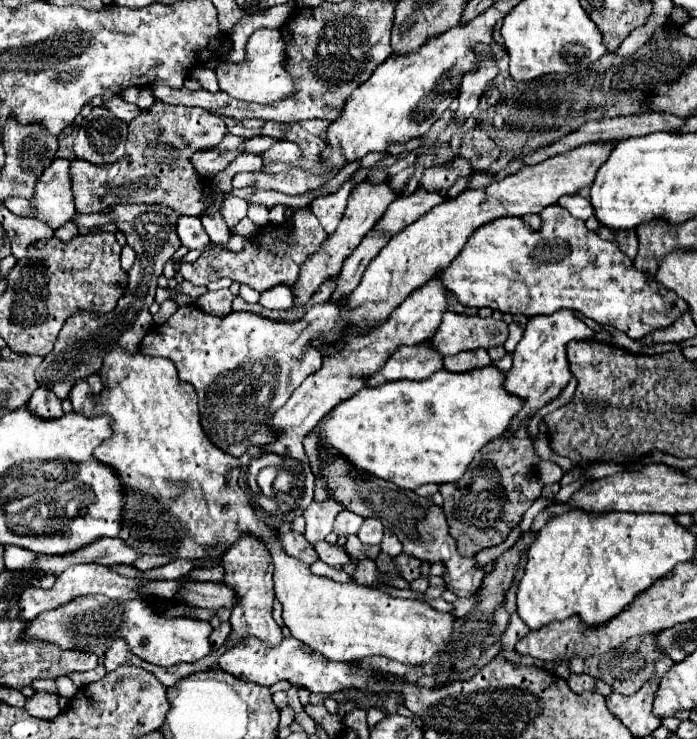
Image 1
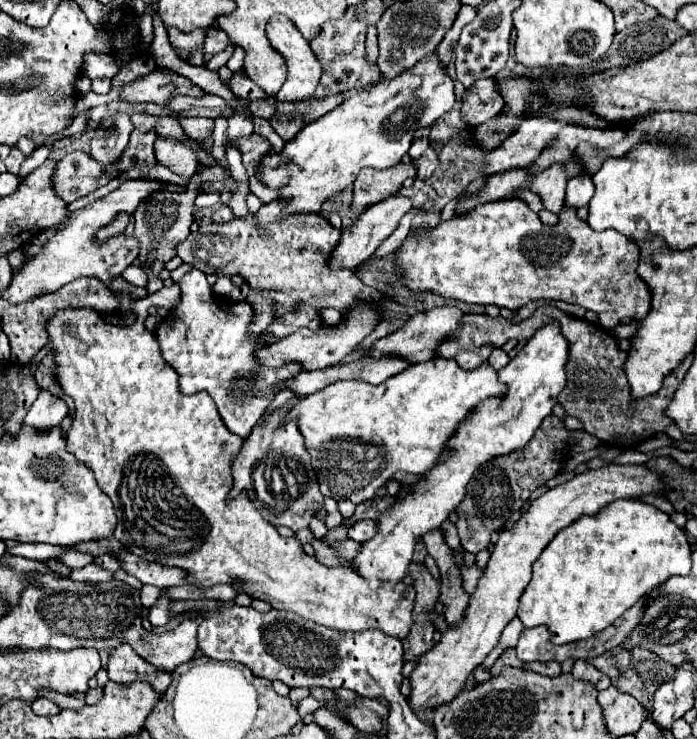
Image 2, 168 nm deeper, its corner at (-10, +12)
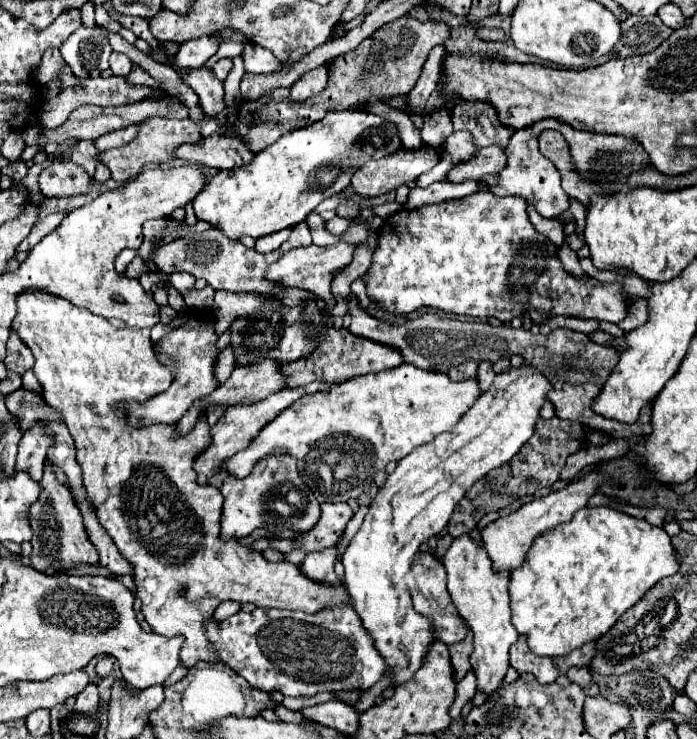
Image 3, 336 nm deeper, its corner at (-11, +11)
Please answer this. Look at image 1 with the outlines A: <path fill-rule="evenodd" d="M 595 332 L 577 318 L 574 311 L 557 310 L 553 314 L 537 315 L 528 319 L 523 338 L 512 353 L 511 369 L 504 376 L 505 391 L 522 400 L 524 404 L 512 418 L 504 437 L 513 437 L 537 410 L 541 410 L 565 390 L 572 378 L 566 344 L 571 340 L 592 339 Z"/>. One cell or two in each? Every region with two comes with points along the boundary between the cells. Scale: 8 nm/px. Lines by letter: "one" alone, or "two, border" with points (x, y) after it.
A: one

